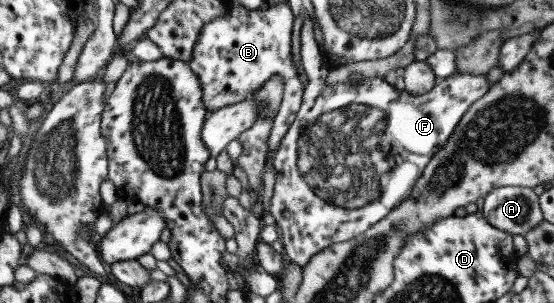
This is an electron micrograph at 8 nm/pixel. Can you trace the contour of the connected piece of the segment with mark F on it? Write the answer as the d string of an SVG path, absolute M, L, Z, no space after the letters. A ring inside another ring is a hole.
M310 68L310 77L308 77L308 84L304 88L300 110L274 156L273 165L274 170L276 170L276 179L270 213L266 216L266 219L273 221L282 231L283 250L286 251L285 256L287 260L294 261L302 268L308 264L308 261L317 252L328 248L331 244L350 240L366 232L366 229L382 220L394 207L397 207L403 200L406 200L410 196L412 187L414 187L416 181L420 178L425 166L436 155L438 149L448 143L450 136L458 127L458 122L468 112L469 106L474 104L474 101L478 100L478 98L482 98L490 90L490 86L493 86L488 81L486 75L473 76L469 73L456 73L449 78L439 80L428 92L421 95L413 95L404 89L402 91L397 90L385 78L380 78L380 76L378 78L364 77L360 81L356 81L356 83L354 81L336 84L324 83L323 86L322 78L322 72L319 72L316 68Z

